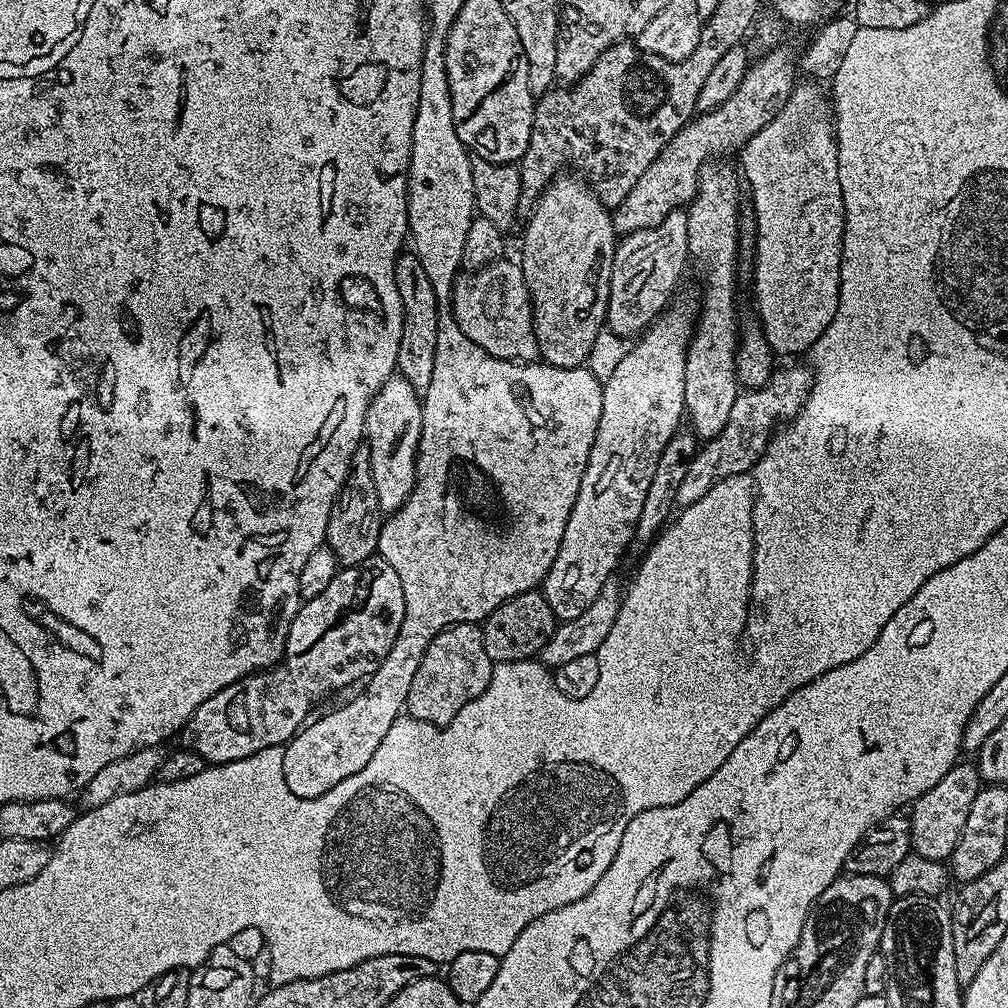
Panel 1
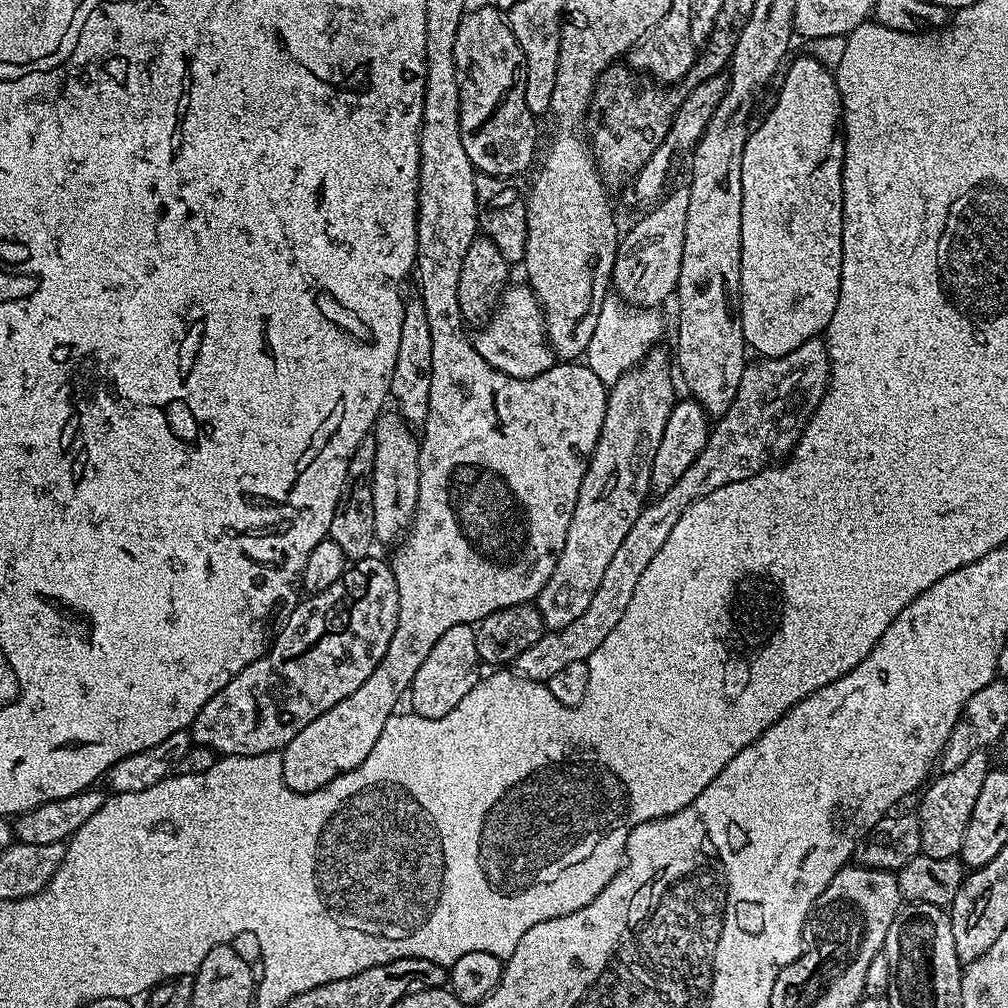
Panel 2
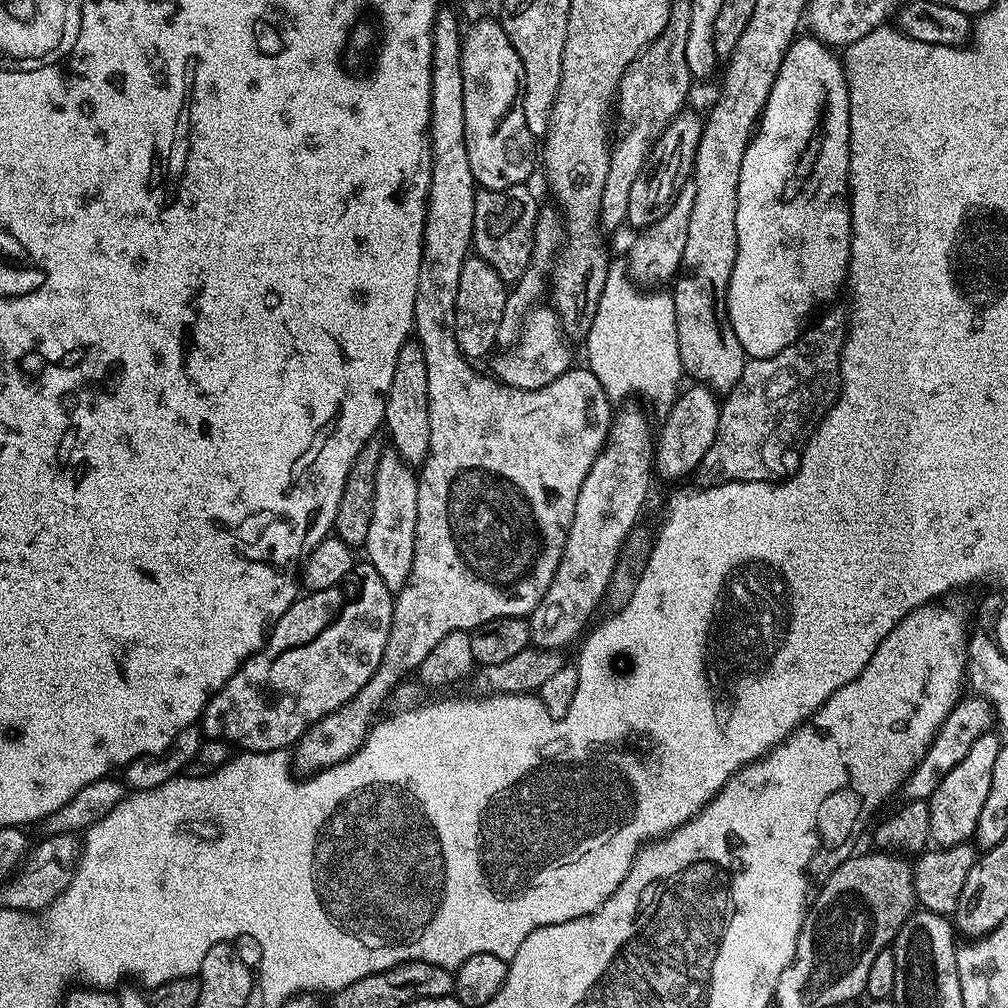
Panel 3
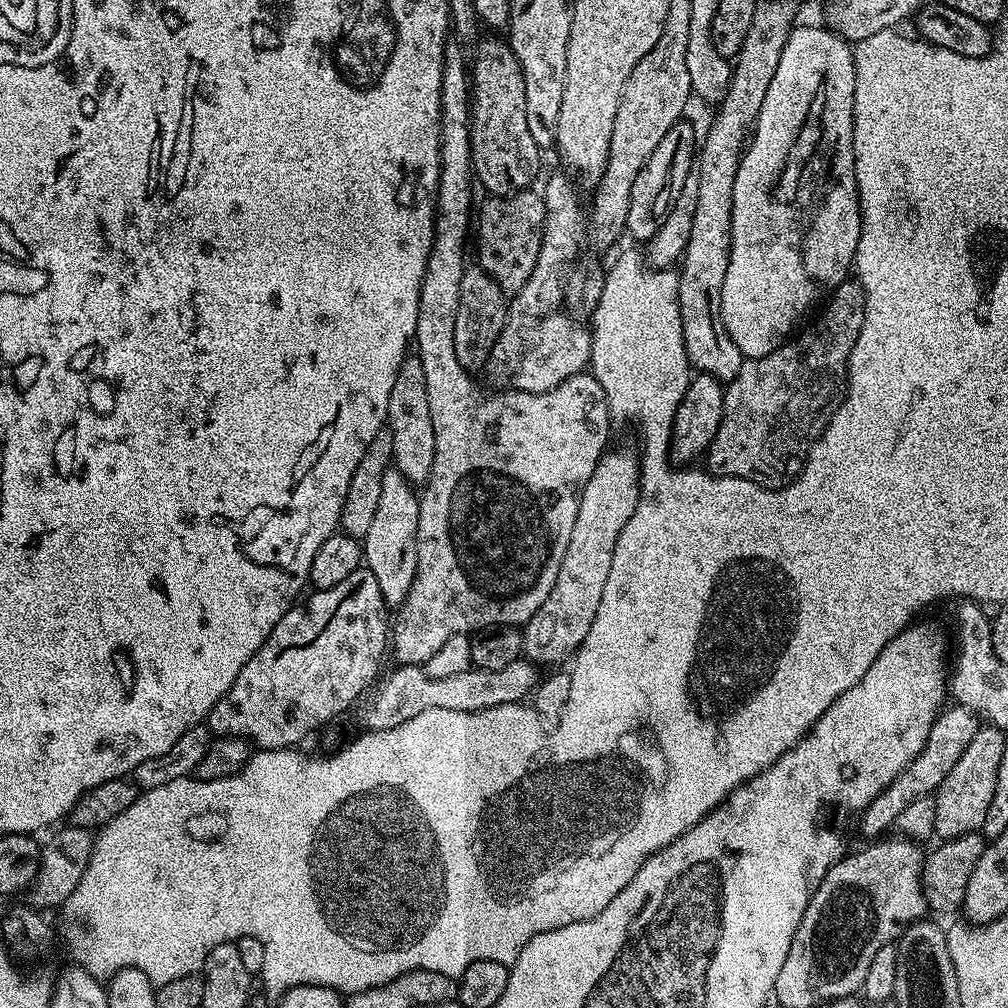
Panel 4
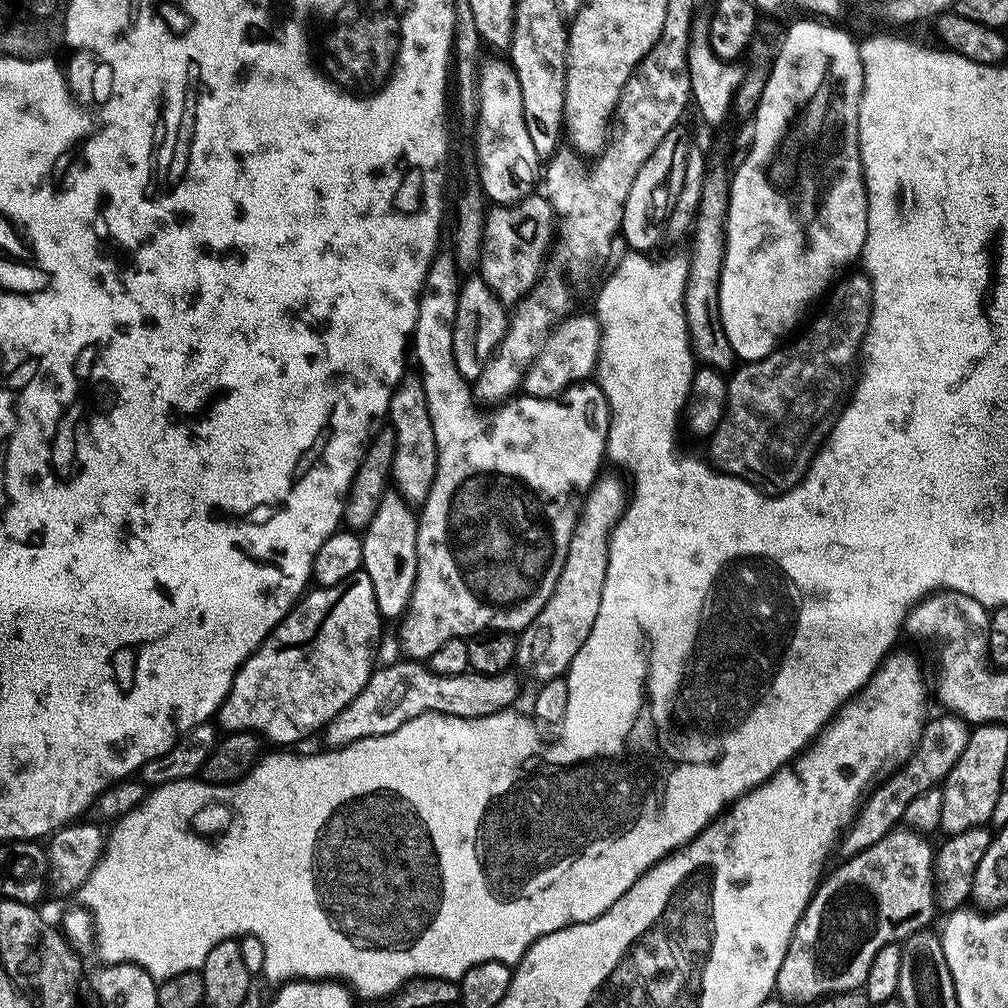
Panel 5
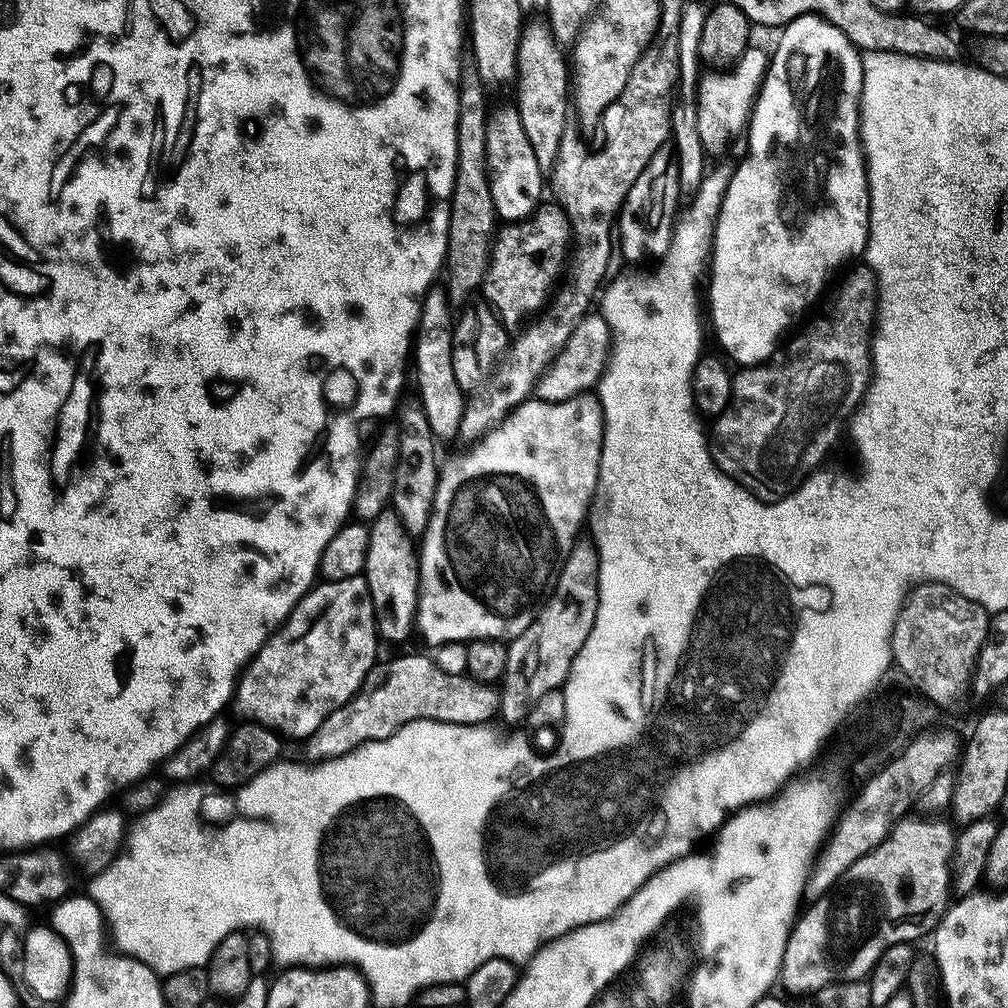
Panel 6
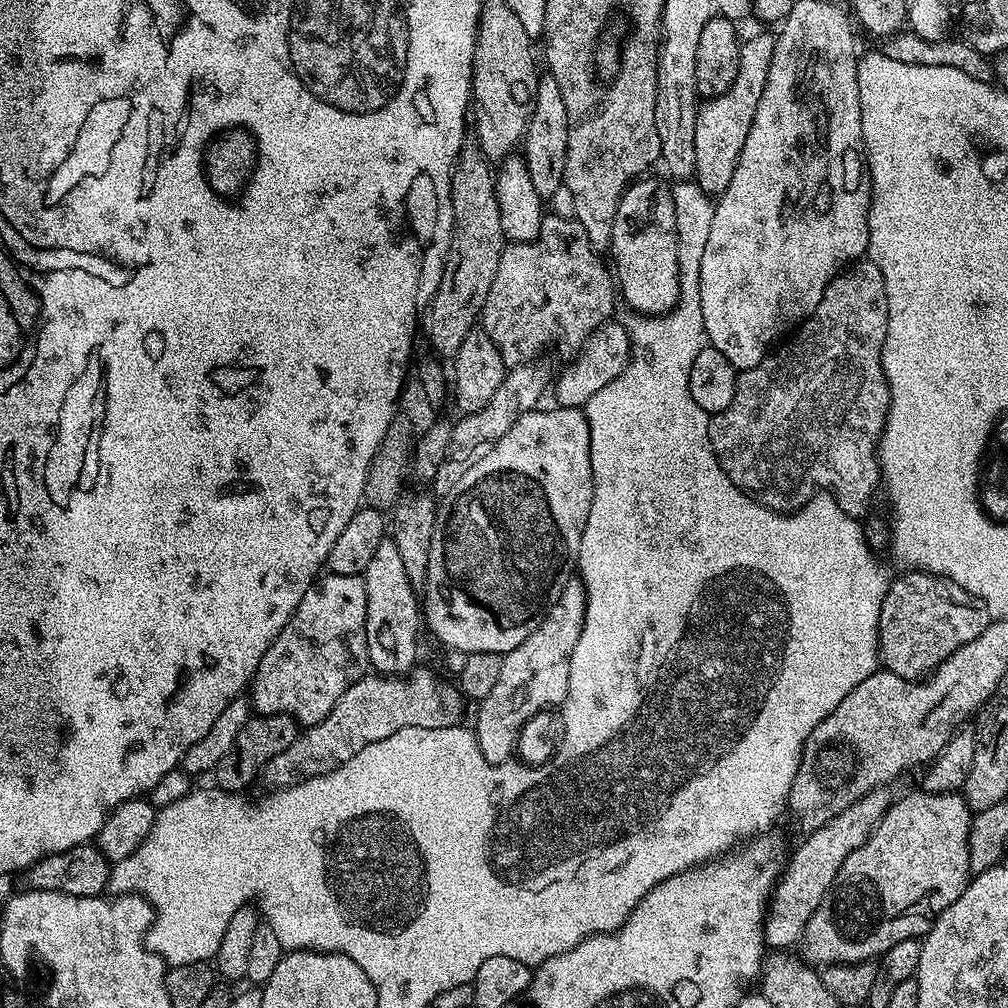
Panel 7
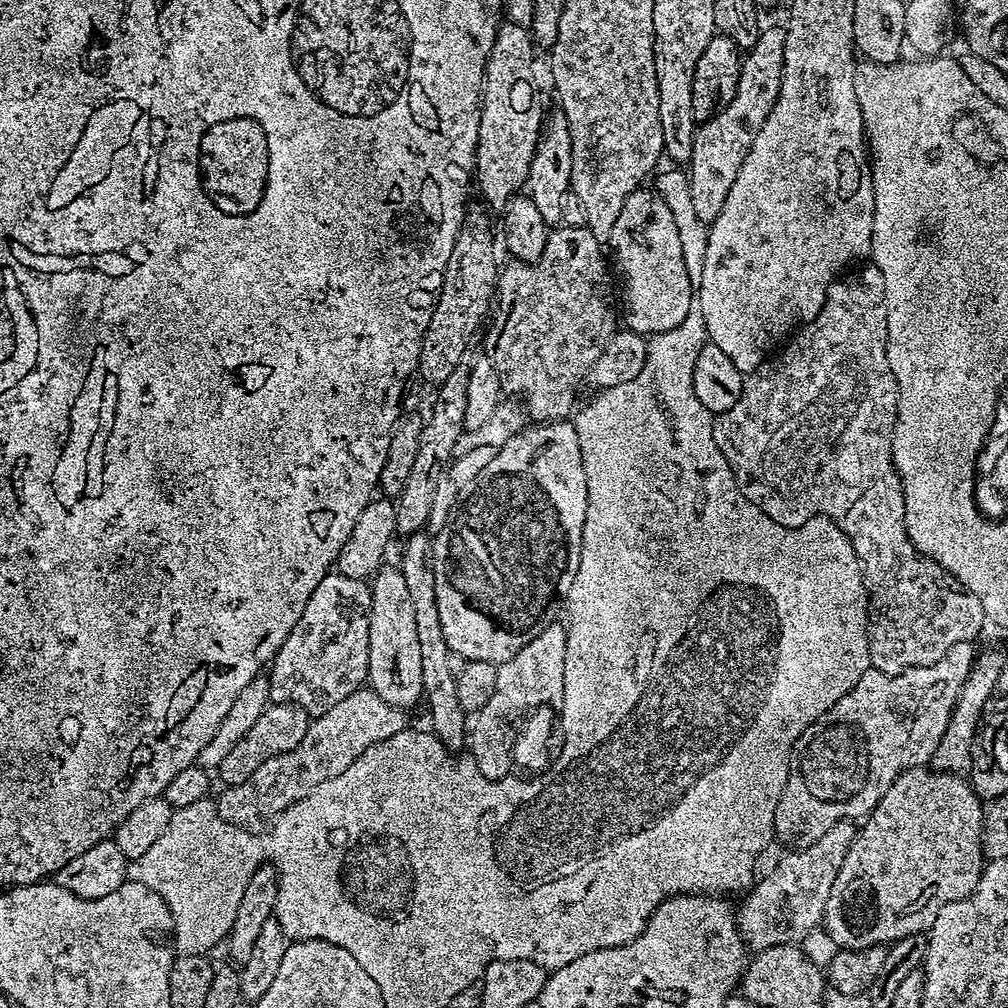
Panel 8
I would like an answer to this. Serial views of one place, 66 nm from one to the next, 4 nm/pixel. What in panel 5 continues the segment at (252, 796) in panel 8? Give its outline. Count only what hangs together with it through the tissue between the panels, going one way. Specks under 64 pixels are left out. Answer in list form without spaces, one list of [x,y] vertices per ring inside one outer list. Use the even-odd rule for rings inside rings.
[[[404,662],[408,664],[392,664],[389,668],[377,667],[372,677],[366,682],[364,689],[344,707],[338,715],[323,729],[322,737],[329,749],[345,748],[347,744],[358,742],[367,736],[385,736],[398,726],[410,722],[427,712],[437,712],[443,716],[457,716],[458,718],[482,718],[495,712],[509,709],[516,698],[516,682],[510,674],[498,676],[483,676],[481,672],[471,670],[461,676],[443,676],[433,672],[424,662]]]

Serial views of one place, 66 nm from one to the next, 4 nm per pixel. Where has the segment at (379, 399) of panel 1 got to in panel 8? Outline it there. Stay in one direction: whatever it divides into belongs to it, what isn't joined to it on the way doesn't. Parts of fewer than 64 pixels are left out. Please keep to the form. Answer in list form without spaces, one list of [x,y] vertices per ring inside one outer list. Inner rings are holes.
[[[381,566],[371,577],[372,601],[370,618],[370,642],[368,643],[367,687],[395,708],[411,709],[411,704],[420,704],[424,687],[422,686],[422,657],[418,647],[418,634],[414,623],[414,602],[406,591],[399,567]]]

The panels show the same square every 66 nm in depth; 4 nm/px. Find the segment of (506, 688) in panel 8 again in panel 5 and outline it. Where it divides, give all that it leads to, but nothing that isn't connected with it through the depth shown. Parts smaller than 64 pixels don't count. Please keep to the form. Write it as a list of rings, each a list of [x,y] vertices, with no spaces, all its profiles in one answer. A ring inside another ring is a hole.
[[[597,479],[592,491],[584,498],[584,503],[576,517],[576,529],[570,538],[570,550],[566,550],[566,562],[554,594],[542,606],[540,613],[519,633],[516,642],[515,667],[537,682],[558,679],[567,673],[574,662],[574,654],[584,650],[586,638],[598,618],[598,606],[602,606],[602,586],[608,565],[608,538],[612,527],[623,509],[620,492],[612,480]]]

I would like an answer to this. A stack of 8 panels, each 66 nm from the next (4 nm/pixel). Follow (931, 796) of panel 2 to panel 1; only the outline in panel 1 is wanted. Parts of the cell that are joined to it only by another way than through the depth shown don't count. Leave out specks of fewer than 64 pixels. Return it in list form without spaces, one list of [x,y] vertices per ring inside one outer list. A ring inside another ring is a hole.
[[[956,763],[940,779],[938,786],[926,790],[926,794],[912,801],[908,825],[912,835],[912,852],[915,855],[944,862],[951,857],[954,846],[958,846],[958,838],[966,826],[966,818],[970,815],[970,806],[974,806],[974,798],[982,787],[975,763],[964,763]]]

